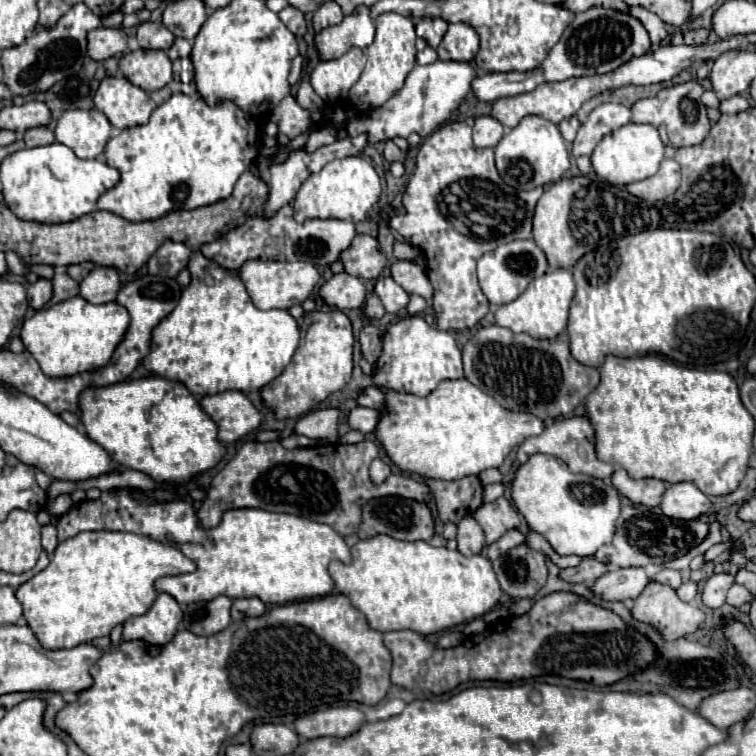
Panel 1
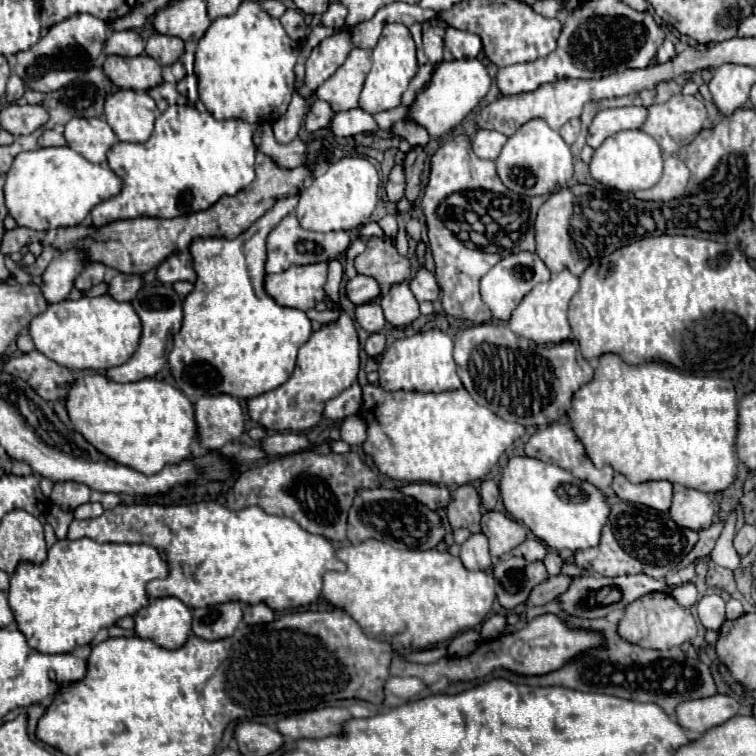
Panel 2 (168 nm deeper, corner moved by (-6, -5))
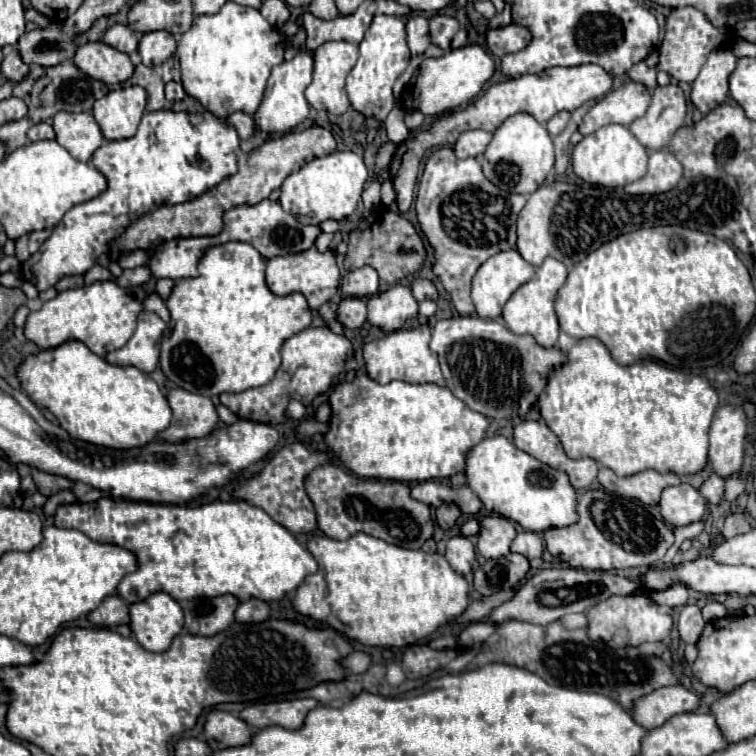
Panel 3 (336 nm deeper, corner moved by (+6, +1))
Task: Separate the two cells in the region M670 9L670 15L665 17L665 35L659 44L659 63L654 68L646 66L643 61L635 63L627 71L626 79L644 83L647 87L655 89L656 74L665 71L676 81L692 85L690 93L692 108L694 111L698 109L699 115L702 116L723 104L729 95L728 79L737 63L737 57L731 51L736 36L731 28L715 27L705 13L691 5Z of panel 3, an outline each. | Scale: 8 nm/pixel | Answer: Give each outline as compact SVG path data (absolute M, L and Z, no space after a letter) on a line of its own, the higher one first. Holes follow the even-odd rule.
M687 6L683 8L670 8L671 12L666 18L665 35L659 44L659 63L654 68L646 66L643 61L635 63L627 71L626 79L644 83L647 87L655 89L656 74L665 71L678 82L692 84L696 76L699 75L701 67L706 63L708 54L714 50L729 49L735 43L735 33L731 28L718 28L705 13L695 7Z
M729 49L714 50L708 54L707 61L701 67L699 75L694 79L690 93L692 108L700 111L700 116L710 113L719 105L723 104L729 95L728 79L730 73L736 68L737 57Z

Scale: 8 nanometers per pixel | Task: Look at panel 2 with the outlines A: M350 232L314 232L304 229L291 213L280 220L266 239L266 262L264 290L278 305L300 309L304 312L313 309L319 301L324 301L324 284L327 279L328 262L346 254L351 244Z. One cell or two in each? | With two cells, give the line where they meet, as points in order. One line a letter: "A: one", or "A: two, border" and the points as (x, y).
A: two, border (327, 264), (325, 262), (292, 264), (282, 272), (267, 274)

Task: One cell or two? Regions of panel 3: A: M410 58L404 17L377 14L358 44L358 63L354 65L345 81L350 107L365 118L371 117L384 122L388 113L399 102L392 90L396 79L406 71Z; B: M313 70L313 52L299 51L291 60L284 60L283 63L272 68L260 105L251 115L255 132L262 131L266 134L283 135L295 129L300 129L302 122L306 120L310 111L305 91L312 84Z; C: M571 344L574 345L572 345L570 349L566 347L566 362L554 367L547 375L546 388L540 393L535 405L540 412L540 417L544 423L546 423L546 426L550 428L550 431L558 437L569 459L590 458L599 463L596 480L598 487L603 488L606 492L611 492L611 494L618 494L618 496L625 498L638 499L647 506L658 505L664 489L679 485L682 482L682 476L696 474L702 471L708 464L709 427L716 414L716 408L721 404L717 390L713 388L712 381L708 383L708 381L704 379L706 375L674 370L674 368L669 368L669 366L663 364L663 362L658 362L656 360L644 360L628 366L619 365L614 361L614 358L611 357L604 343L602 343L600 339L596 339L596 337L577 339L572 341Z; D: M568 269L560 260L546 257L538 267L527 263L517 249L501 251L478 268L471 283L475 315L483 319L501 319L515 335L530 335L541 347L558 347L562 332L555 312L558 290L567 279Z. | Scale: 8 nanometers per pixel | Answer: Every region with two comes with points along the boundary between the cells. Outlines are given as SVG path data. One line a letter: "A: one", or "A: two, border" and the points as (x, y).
A: one
B: one
C: two, border (599, 466), (607, 466), (618, 475), (629, 475), (653, 468), (681, 476)
D: two, border (537, 267), (535, 273), (507, 299), (502, 308), (501, 318)

